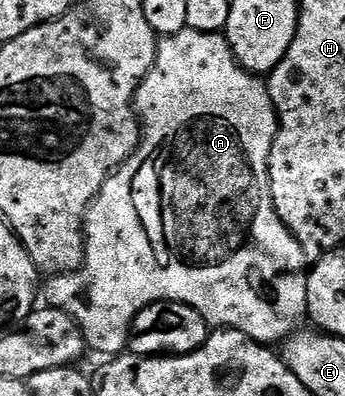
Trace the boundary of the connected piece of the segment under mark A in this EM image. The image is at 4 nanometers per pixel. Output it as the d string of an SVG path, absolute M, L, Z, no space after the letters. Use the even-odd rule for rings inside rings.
M183 31L177 35L170 35L159 40L156 49L156 65L148 70L148 76L141 81L140 87L136 91L135 109L137 116L142 124L142 138L140 146L136 148L136 152L123 163L119 171L114 171L108 180L102 185L102 189L96 195L96 200L92 202L91 207L88 208L88 218L84 220L84 264L76 271L72 271L68 275L54 275L47 280L48 284L43 284L42 299L44 299L49 308L54 311L61 311L69 315L73 321L78 325L78 329L84 335L84 342L89 348L92 347L100 355L108 355L104 357L119 357L125 354L126 348L130 343L130 336L132 333L132 322L135 321L137 313L142 309L146 309L155 303L185 303L190 305L195 311L207 321L209 328L212 329L235 329L246 333L258 343L265 345L276 345L281 341L287 340L288 336L293 334L301 326L300 322L305 322L308 314L308 271L306 270L306 256L304 251L298 245L298 241L286 229L286 225L278 217L278 213L274 209L274 201L270 193L270 173L268 172L268 162L270 161L270 149L276 140L276 129L278 120L276 118L276 110L272 104L272 98L268 92L268 84L263 78L257 77L244 70L243 67L237 63L235 57L232 56L232 50L228 44L227 38L213 37L211 35L201 35L199 31Z

